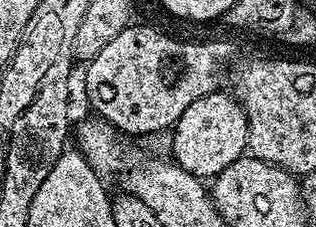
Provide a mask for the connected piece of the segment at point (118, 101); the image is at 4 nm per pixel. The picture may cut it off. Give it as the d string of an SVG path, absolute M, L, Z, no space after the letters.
M137 26L125 27L119 37L113 38L97 56L88 60L86 67L89 68L85 71L85 95L98 111L96 114L110 127L129 137L172 129L179 117L183 117L183 109L187 109L187 105L222 86L221 70L233 55L232 49L225 43L184 43L153 27Z

